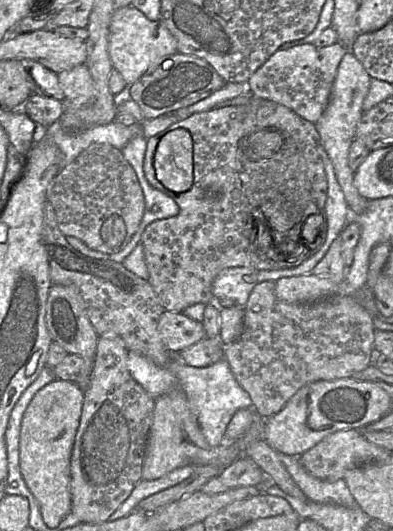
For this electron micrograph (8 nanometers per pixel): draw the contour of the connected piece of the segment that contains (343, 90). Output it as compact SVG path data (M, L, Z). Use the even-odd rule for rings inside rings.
M347 50L343 56L333 83L329 103L322 116L315 123L320 141L333 164L337 180L342 188L350 213L361 214L368 205L368 200L363 198L353 183L354 172L349 166L349 149L355 139L358 122L363 114L363 102L370 88L371 77L364 66Z

